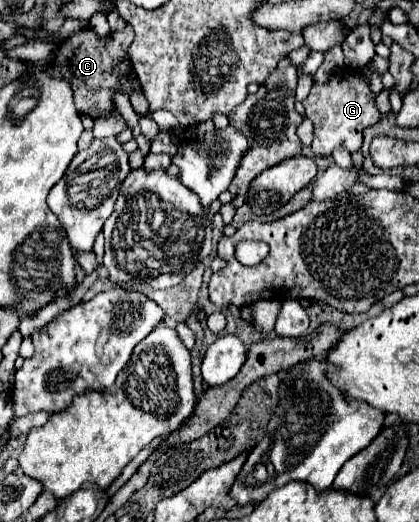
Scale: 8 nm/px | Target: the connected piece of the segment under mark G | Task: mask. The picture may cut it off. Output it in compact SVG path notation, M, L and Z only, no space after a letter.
M340 69L334 77L330 77L324 85L314 85L310 95L302 101L306 109L306 117L314 123L314 143L312 151L320 157L330 157L332 149L344 147L350 153L362 147L362 133L364 129L376 125L380 121L380 113L374 107L374 97L370 93L368 83L358 77L352 69Z

